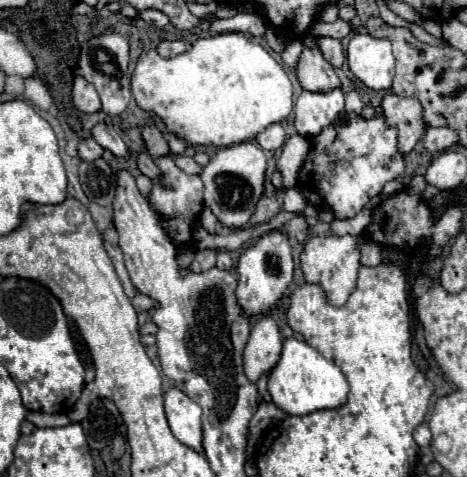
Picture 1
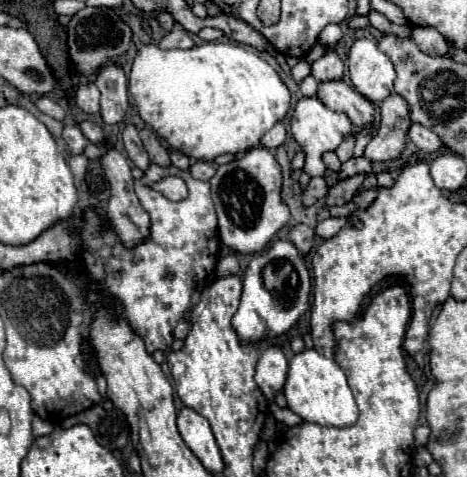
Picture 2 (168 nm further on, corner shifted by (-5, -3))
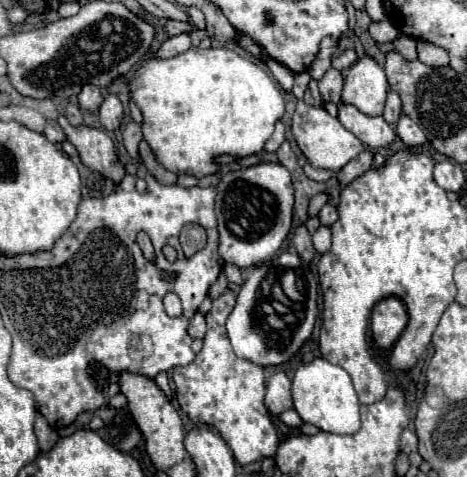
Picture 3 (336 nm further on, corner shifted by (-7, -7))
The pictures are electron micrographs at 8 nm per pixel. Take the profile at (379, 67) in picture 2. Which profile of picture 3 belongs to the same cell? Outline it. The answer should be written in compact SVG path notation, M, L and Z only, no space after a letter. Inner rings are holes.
M363 57L349 67L341 91L341 103L357 107L365 115L383 115L387 77L373 57Z

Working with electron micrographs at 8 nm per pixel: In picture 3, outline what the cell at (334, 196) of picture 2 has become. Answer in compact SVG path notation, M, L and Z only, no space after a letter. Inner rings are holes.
M321 193L314 196L308 207L308 216L314 217L317 216L319 210L329 201L329 196L327 194Z

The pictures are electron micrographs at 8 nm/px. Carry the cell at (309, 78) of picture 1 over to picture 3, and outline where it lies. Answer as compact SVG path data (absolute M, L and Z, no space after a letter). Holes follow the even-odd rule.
M339 105L339 121L341 125L359 137L371 149L381 149L391 145L397 137L393 125L389 125L383 117L369 117L355 109L353 105Z

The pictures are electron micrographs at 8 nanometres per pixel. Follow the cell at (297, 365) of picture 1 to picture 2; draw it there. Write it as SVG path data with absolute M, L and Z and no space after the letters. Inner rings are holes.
M305 349L291 359L283 393L287 399L287 407L303 421L325 427L347 427L357 421L359 409L347 385L343 369L333 359L317 353L315 349Z

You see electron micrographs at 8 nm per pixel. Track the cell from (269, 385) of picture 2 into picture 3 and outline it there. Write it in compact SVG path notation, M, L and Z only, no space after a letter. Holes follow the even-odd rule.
M275 373L267 385L267 395L265 395L265 407L269 409L271 415L281 415L287 409L293 409L293 399L291 399L291 381L287 379L285 373Z

